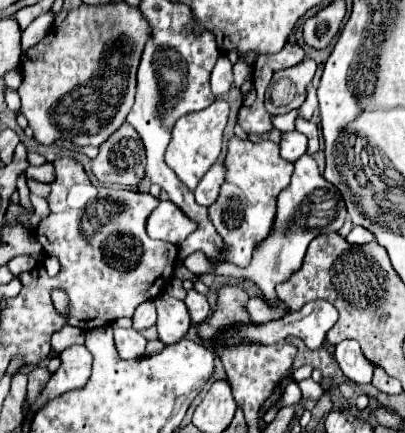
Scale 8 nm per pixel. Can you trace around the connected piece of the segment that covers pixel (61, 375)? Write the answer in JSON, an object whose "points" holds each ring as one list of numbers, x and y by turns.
{"points":[[75,344,64,350,59,357,61,364,57,372,51,376,51,384,47,384,47,392,43,392,43,400,38,400,33,407,33,413,44,406,49,398,81,388,83,384,87,384,91,376,93,358,91,352,87,352,85,344]]}

